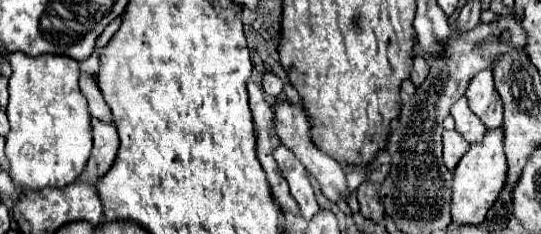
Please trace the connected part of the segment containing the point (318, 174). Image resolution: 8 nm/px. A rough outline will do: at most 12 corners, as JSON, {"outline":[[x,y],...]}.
{"outline":[[292,101],[274,107],[274,131],[338,201],[346,195],[342,165],[310,139],[310,121]]}

